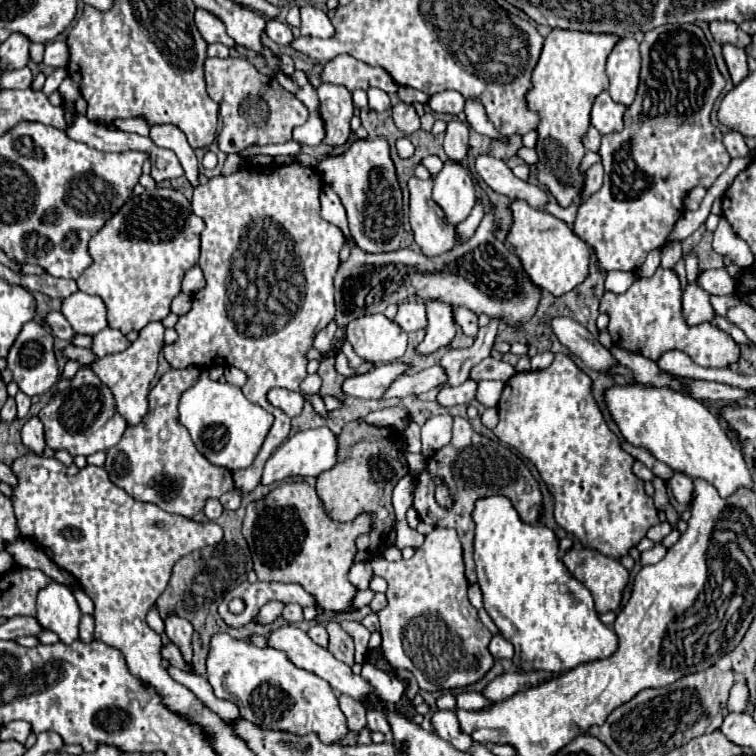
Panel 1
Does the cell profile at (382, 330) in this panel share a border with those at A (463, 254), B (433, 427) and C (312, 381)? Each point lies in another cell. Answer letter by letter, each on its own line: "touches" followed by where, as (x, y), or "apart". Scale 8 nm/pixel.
A: touches (362, 316)
B: apart
C: apart

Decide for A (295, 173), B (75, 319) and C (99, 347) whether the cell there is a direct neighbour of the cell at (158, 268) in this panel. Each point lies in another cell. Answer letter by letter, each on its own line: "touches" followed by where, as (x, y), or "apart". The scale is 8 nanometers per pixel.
A: touches (200, 233)
B: touches (100, 298)
C: touches (118, 330)

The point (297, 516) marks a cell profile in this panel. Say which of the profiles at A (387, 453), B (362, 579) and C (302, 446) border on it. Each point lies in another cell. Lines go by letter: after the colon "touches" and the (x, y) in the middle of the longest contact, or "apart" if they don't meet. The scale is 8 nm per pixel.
A: touches (345, 521)
B: touches (348, 579)
C: touches (278, 483)

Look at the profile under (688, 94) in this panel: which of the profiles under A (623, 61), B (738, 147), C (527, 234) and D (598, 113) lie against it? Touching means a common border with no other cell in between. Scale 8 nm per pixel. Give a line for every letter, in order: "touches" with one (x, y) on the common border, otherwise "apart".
A: touches (639, 76)
B: touches (725, 147)
C: touches (582, 238)
D: touches (620, 129)

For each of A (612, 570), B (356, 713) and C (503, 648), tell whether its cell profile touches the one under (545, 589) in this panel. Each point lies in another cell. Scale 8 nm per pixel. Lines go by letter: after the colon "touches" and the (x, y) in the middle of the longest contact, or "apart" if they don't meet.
A: touches (582, 584)
B: apart
C: touches (510, 642)

